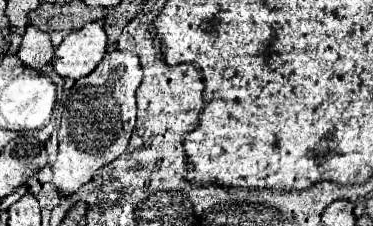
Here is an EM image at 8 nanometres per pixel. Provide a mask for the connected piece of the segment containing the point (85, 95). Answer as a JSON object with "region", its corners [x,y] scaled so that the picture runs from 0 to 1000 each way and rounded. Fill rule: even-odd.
{"region":[[[300,226],[279,243],[268,288],[241,332],[198,367],[198,394],[182,420],[177,500],[166,509],[155,571],[161,668],[139,739],[139,819],[161,845],[161,863],[188,872],[225,810],[236,810],[268,739],[300,721],[338,668],[365,544],[359,412],[375,358],[381,296],[370,252],[359,235]]]}

